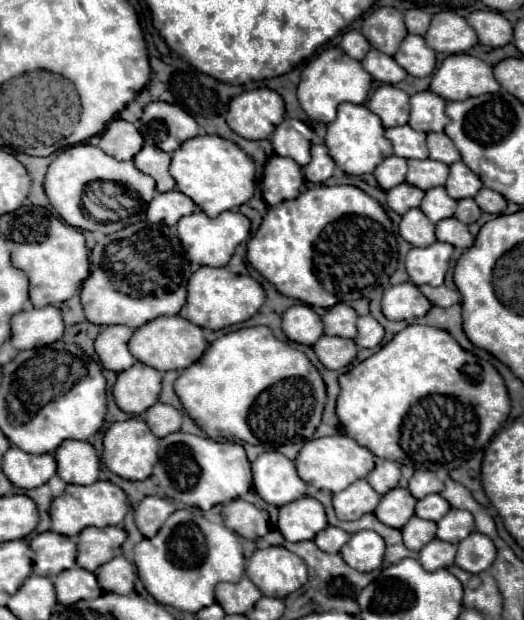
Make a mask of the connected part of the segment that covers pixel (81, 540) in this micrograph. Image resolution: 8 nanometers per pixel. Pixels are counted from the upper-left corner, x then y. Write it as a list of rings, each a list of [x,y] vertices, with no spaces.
[[[118,526],[84,528],[78,534],[76,564],[84,570],[94,572],[98,566],[120,554],[120,546],[124,540],[126,540],[126,532]]]

